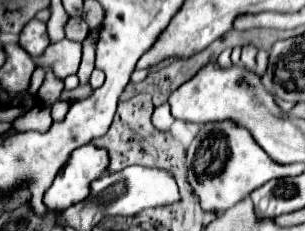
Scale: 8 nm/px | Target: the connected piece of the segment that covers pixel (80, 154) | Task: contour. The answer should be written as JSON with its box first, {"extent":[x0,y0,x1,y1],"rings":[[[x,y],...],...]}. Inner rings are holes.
{"extent":[44,144,108,210],"rings":[[[94,144],[76,148],[44,194],[48,210],[66,210],[90,194],[90,182],[108,166],[108,152]]]}

